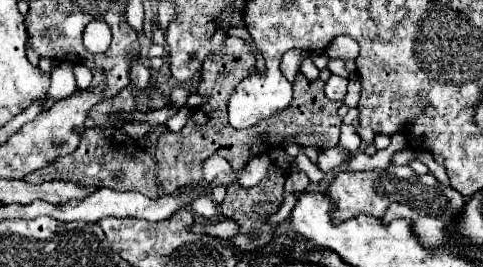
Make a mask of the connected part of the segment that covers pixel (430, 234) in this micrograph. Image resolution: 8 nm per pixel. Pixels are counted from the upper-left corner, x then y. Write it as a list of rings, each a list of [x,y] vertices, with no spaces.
[[[395,167],[375,169],[375,171],[341,171],[325,191],[335,205],[331,213],[333,225],[339,225],[351,217],[361,213],[381,219],[389,223],[393,219],[405,217],[411,219],[413,229],[423,245],[441,247],[449,241],[449,231],[453,221],[463,209],[465,199],[453,187],[441,185],[431,173],[417,175],[411,167]]]

